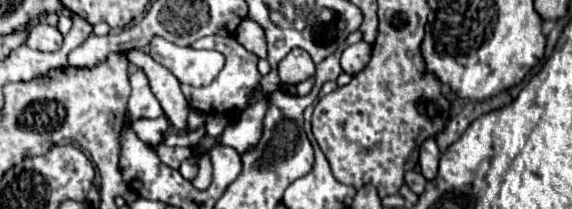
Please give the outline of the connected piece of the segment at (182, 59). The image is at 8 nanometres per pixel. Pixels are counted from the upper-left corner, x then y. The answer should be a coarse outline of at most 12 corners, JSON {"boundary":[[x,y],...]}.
{"boundary":[[162,37],[150,55],[192,87],[210,85],[224,67],[218,51],[178,47]]}

